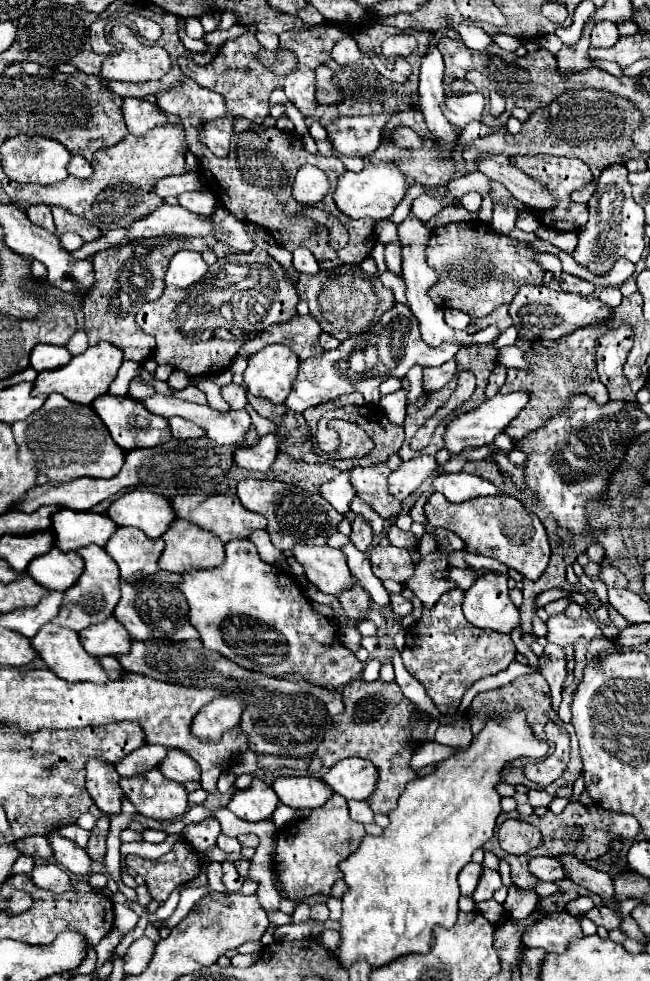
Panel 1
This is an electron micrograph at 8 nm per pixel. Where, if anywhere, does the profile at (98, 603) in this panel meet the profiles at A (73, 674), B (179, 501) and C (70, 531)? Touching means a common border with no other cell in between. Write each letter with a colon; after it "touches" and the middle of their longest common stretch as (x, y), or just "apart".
A: touches (65, 627)
B: apart
C: touches (90, 544)

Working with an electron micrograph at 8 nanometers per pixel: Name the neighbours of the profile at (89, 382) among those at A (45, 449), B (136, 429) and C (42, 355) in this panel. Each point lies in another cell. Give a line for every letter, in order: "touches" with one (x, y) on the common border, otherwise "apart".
A: touches (68, 398)
B: touches (98, 396)
C: touches (57, 368)

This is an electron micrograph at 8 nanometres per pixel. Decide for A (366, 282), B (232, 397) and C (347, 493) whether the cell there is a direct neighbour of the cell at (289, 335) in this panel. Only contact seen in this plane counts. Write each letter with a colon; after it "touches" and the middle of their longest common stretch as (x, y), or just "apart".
A: touches (318, 320)
B: apart
C: apart

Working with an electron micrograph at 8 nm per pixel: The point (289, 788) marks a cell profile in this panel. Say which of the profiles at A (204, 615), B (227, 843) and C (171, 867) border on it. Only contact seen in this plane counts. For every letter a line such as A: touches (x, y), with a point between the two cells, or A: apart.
A: apart
B: apart
C: apart

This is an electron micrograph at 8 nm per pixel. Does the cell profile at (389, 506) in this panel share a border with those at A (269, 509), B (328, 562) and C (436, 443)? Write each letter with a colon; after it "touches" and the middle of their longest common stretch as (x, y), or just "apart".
A: apart
B: apart
C: apart

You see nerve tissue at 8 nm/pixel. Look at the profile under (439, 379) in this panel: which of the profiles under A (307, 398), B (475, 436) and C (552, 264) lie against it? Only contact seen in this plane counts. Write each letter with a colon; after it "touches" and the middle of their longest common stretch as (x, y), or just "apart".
A: touches (439, 364)
B: apart
C: apart

